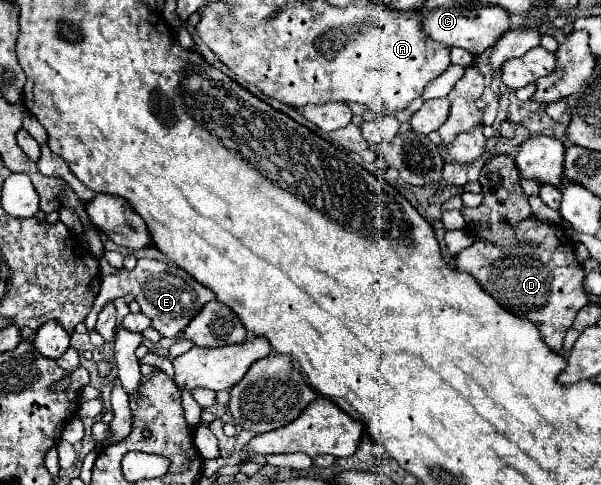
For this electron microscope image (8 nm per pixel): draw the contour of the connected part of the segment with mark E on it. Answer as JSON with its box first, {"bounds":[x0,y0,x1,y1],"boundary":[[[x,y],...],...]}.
{"bounds":[84,258,216,338],"boundary":[[[142,258],[142,260],[138,260],[136,268],[130,272],[122,268],[116,274],[102,276],[100,294],[94,300],[94,306],[92,306],[90,314],[86,316],[86,322],[84,322],[88,332],[92,332],[96,318],[98,318],[98,312],[108,304],[108,300],[112,302],[120,296],[126,296],[128,292],[132,292],[136,296],[136,302],[140,304],[142,312],[152,320],[152,328],[158,330],[166,338],[176,338],[192,322],[192,318],[202,310],[202,306],[216,298],[210,288],[206,288],[204,284],[194,280],[188,272],[184,272],[176,264],[166,264],[166,262]]]}

